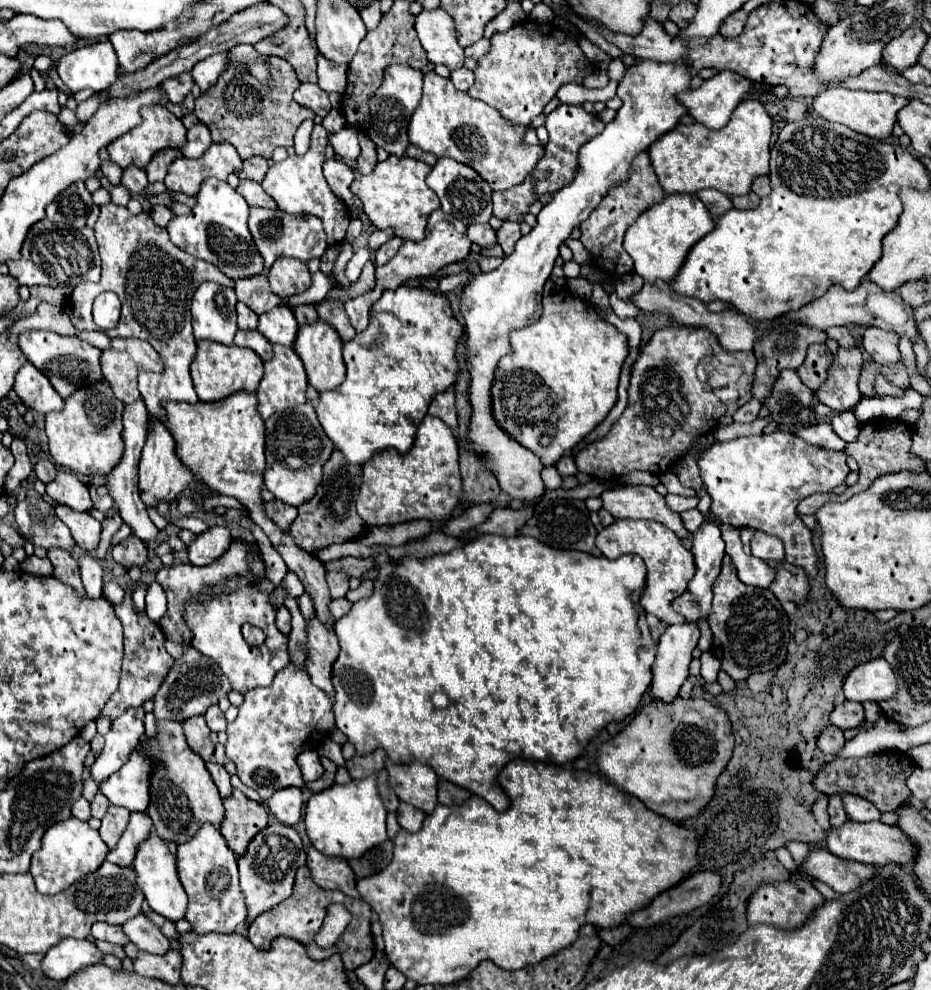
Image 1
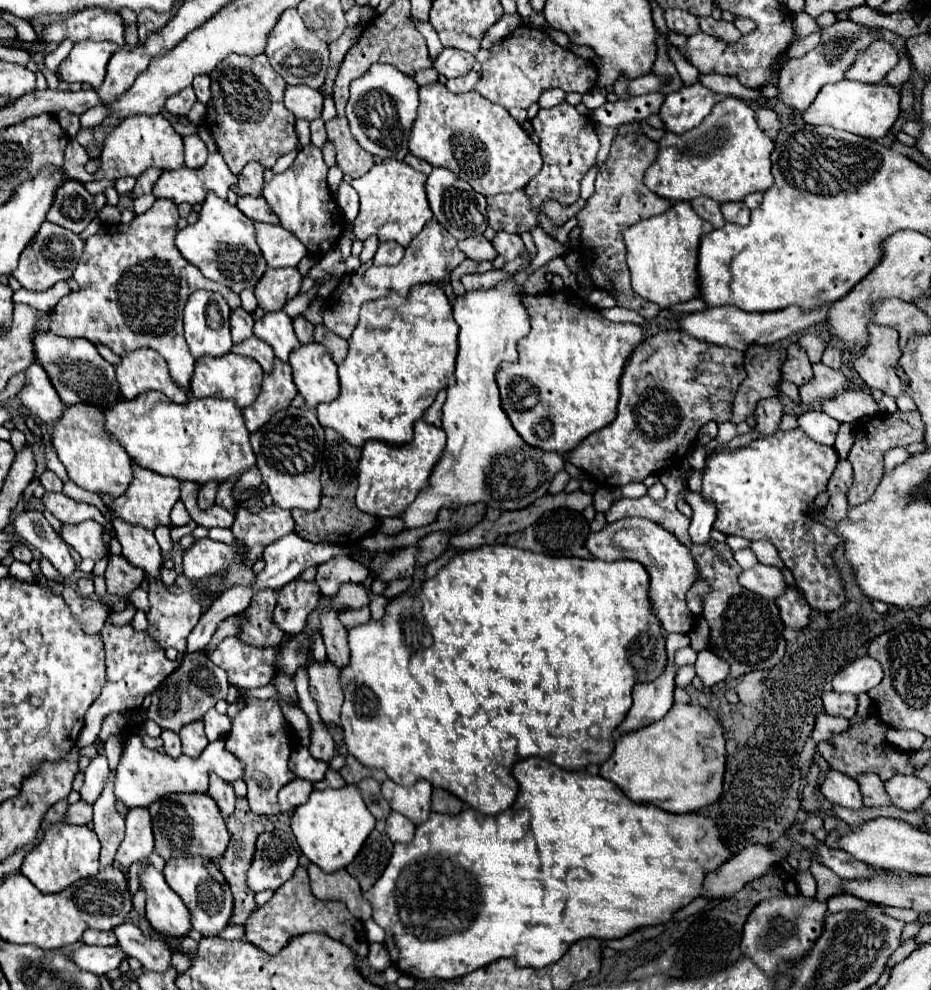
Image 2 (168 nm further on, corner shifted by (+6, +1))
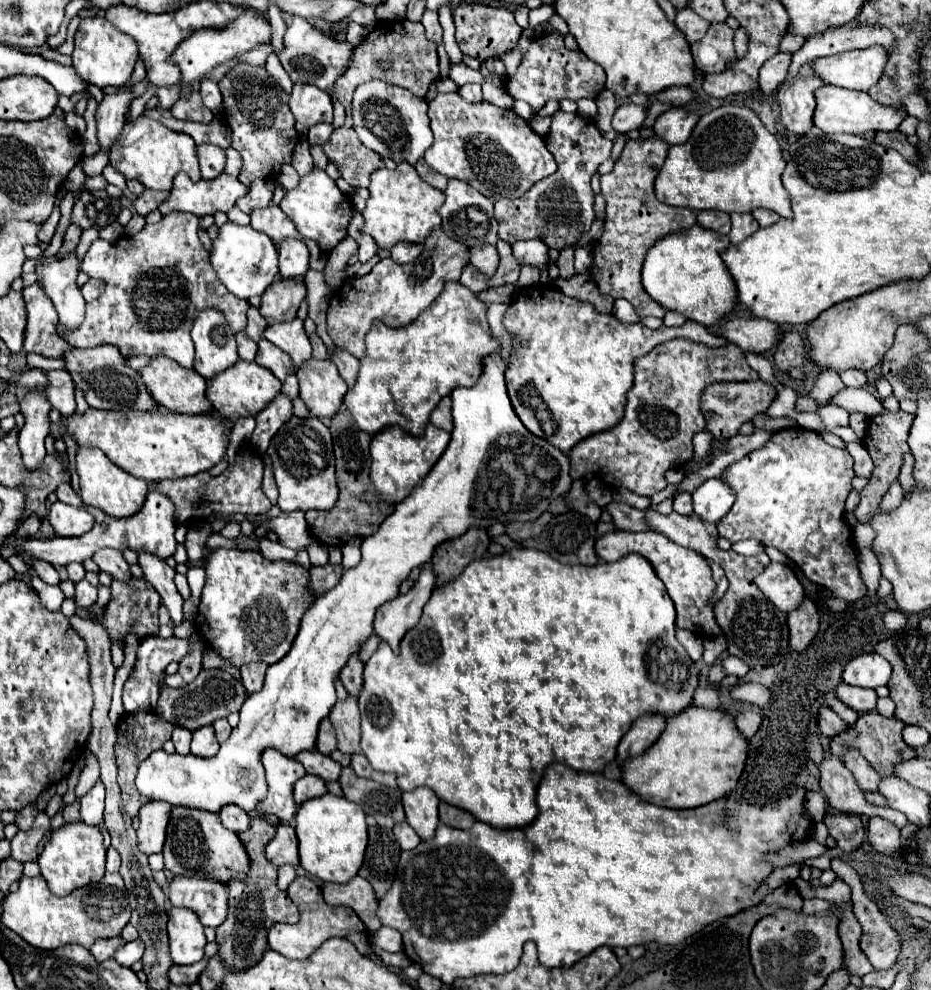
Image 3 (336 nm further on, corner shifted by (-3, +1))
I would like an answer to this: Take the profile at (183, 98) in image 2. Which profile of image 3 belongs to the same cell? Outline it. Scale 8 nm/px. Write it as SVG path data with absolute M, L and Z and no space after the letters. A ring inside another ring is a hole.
M192 91L190 95L176 101L170 111L176 119L184 119L184 121L210 123L210 119L212 119L212 111L202 103L202 97L198 91Z

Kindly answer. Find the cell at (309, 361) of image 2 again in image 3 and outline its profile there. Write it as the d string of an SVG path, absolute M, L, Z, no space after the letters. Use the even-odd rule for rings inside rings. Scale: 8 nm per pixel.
M308 359L298 371L298 381L300 397L308 405L310 415L318 419L332 417L348 393L346 381L340 377L334 361L330 359Z

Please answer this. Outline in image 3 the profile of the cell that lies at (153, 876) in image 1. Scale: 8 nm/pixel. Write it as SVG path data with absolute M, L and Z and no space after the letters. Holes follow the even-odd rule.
M170 907L168 911L170 955L176 965L192 965L204 957L204 927L192 909Z

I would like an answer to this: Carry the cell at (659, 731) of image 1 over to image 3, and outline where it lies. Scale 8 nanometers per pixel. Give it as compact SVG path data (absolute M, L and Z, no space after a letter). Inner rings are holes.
M688 707L668 717L666 729L642 755L630 757L622 767L624 785L648 803L670 809L694 809L734 791L746 761L748 741L726 711Z

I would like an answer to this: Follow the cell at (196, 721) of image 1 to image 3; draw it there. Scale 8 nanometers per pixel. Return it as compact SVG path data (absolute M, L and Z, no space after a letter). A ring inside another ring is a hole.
M206 725L202 729L196 729L192 733L192 755L198 755L198 757L212 757L218 753L218 739L214 735L214 727L212 725Z

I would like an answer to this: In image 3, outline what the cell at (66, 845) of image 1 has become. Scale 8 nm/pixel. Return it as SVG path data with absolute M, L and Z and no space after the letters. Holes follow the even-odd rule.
M64 823L60 829L52 833L50 841L44 845L38 857L40 873L46 879L48 889L58 897L64 897L88 883L100 881L102 875L106 873L104 863L106 863L106 847L102 833L98 827L90 827L86 823Z

